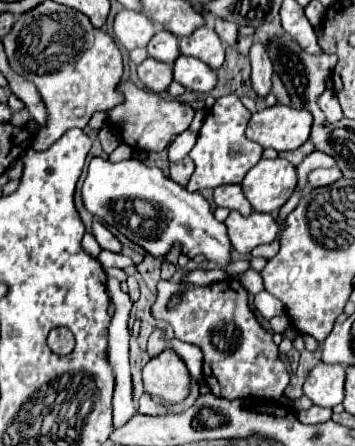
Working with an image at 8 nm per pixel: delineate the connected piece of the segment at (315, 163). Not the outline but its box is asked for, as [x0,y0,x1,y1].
[296,150,336,190]

